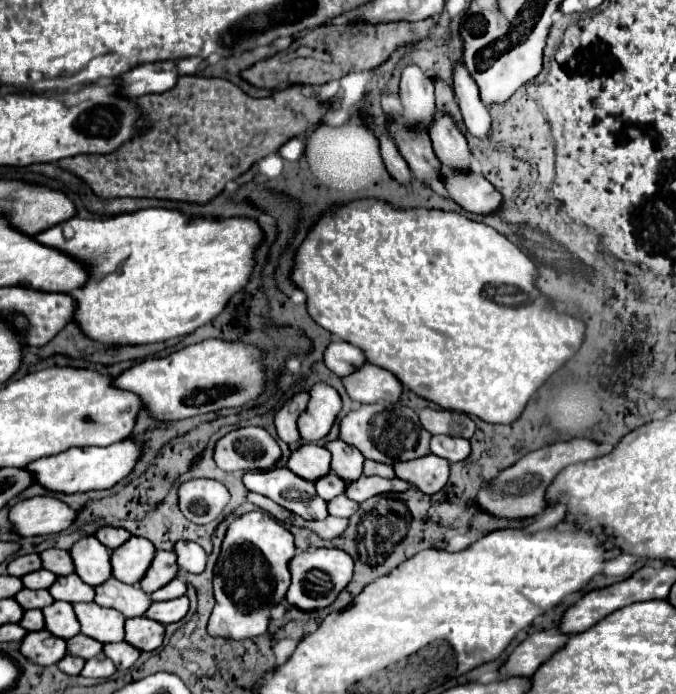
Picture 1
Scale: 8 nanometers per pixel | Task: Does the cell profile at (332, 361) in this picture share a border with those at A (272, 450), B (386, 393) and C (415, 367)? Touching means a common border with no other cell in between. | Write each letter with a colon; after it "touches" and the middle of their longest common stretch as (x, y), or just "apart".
A: apart
B: touches (356, 369)
C: touches (353, 345)

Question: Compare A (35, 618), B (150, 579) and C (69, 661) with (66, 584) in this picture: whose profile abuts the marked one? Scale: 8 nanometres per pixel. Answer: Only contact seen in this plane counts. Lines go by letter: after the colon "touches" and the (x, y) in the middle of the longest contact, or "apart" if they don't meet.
A: apart
B: apart
C: apart

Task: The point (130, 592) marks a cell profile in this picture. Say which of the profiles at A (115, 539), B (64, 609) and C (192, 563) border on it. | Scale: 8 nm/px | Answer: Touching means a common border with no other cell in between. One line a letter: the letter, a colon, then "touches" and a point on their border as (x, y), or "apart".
A: apart
B: apart
C: apart

